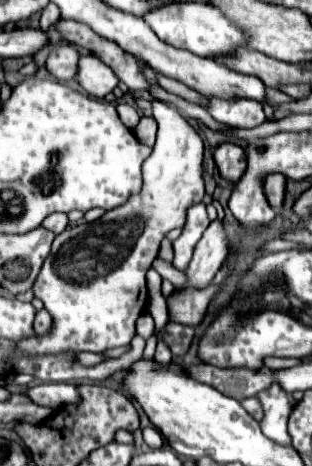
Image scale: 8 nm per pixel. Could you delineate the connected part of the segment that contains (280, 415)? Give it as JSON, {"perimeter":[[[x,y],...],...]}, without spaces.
{"perimeter":[[[270,384],[266,390],[258,392],[256,396],[260,400],[260,406],[264,410],[264,418],[260,420],[260,428],[262,434],[266,438],[270,438],[274,444],[280,446],[290,446],[290,434],[288,434],[288,416],[292,412],[292,404],[290,404],[290,396],[288,392],[282,390],[280,384]]]}

